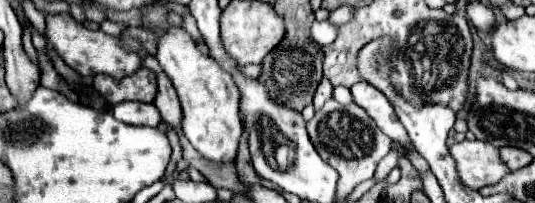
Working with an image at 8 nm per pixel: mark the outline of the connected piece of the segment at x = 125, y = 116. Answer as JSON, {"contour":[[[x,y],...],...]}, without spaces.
{"contour":[[[120,102],[112,106],[112,114],[116,120],[134,126],[158,126],[162,120],[158,108],[146,102]]]}

